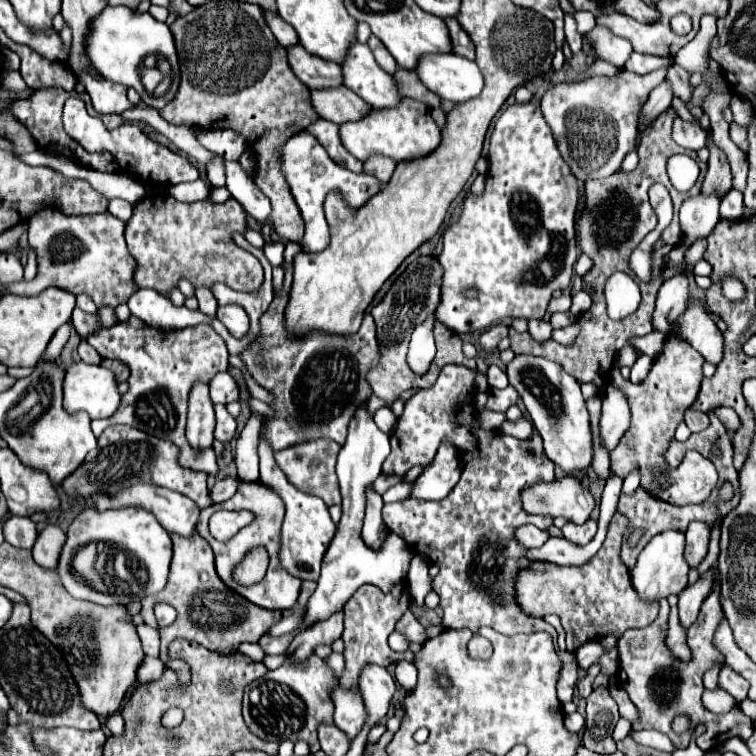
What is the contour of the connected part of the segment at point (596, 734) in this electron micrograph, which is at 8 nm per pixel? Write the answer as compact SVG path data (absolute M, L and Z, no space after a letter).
M596 687L586 699L586 729L582 745L594 753L616 753L616 741L612 739L614 725L618 721L618 705L610 697L606 687Z

